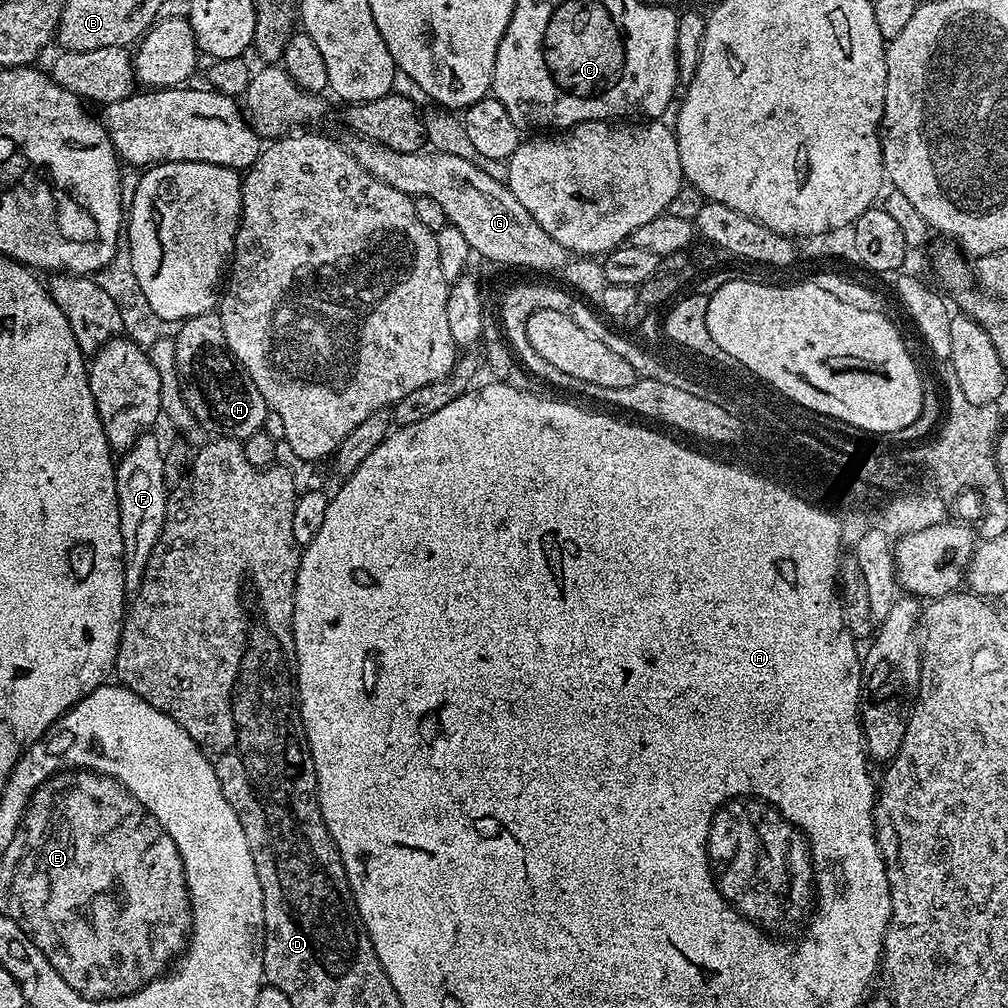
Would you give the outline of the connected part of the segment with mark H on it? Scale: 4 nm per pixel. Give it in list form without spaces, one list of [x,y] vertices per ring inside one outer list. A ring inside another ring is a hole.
[[[210,311],[191,316],[183,321],[174,339],[179,384],[191,419],[209,428],[217,437],[241,442],[261,431],[269,412],[268,404],[230,350],[219,315]]]

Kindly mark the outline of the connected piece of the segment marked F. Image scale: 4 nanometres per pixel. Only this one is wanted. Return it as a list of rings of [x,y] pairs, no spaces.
[[[145,430],[132,442],[132,448],[126,450],[116,466],[116,497],[118,498],[118,522],[122,530],[122,554],[124,555],[124,591],[135,594],[142,582],[142,574],[146,574],[146,562],[150,562],[150,554],[158,542],[158,534],[162,534],[162,526],[166,518],[166,502],[170,486],[164,480],[164,453],[160,448],[160,440],[155,431]]]

